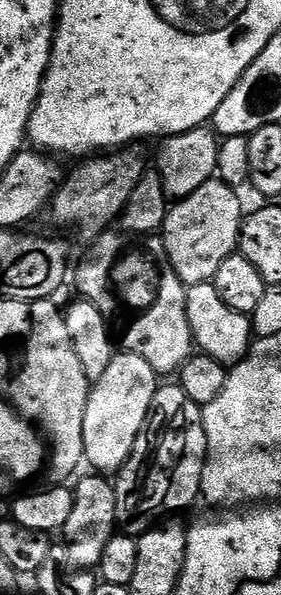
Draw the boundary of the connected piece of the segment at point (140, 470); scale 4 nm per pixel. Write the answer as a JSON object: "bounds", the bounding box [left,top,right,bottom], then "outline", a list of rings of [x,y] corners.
{"bounds":[116,384,207,536],"outline":[[[179,384],[173,386],[158,385],[155,400],[151,400],[149,418],[141,431],[139,440],[135,440],[135,448],[127,464],[116,475],[117,488],[117,520],[120,529],[126,534],[140,536],[146,530],[168,519],[176,510],[185,510],[193,501],[201,498],[201,477],[205,467],[207,452],[207,436],[201,419],[202,407],[197,405],[191,396]]]}

